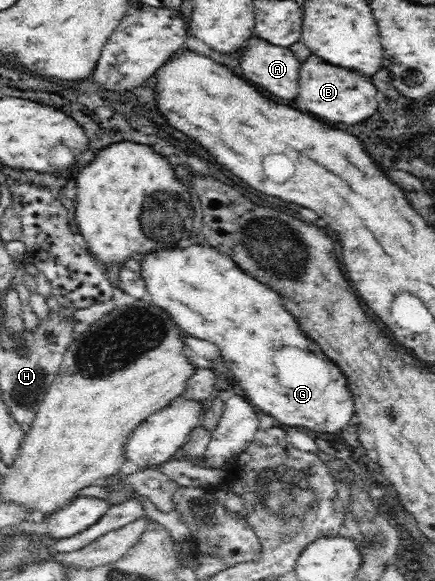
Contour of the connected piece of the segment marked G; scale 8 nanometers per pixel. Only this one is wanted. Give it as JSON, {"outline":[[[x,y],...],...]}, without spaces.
{"outline":[[[205,242],[184,248],[179,245],[176,248],[154,246],[154,250],[140,253],[136,259],[146,299],[164,308],[186,337],[192,336],[216,344],[222,350],[224,360],[230,362],[232,372],[240,380],[244,392],[252,398],[250,402],[254,406],[290,426],[306,426],[310,430],[322,432],[338,432],[348,426],[356,410],[346,376],[330,358],[326,358],[314,340],[304,338],[298,332],[294,318],[282,308],[280,300],[270,288],[258,284],[254,278],[244,274],[226,254],[218,252],[216,247]]]}

